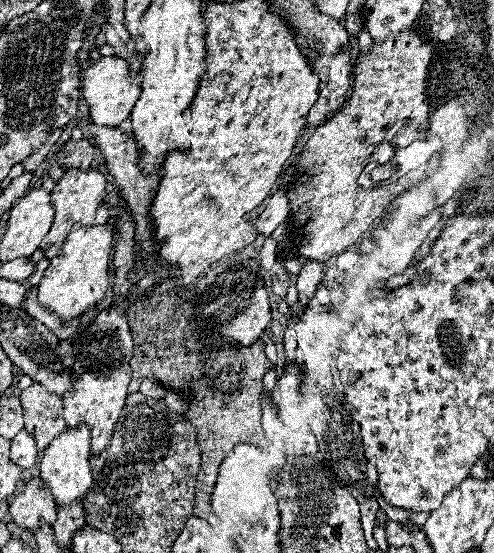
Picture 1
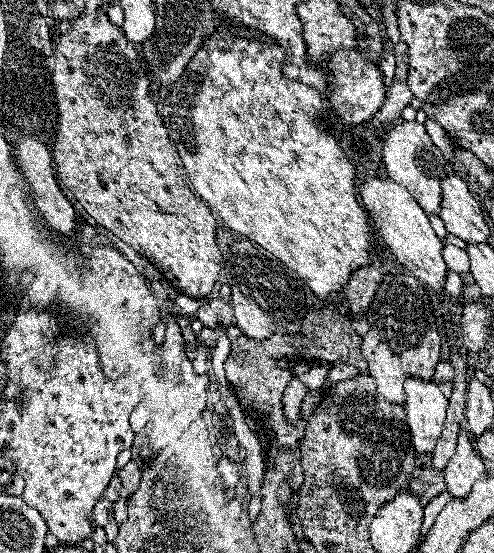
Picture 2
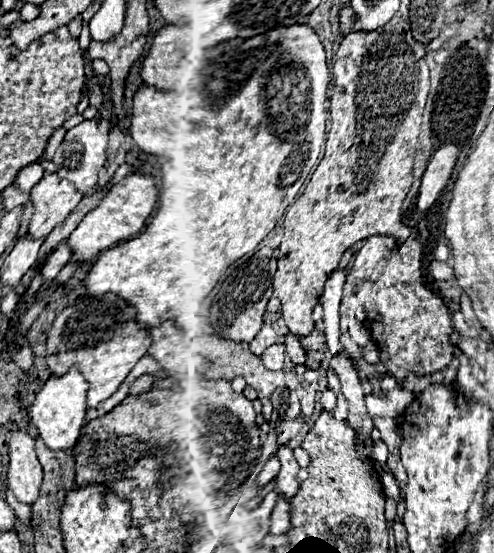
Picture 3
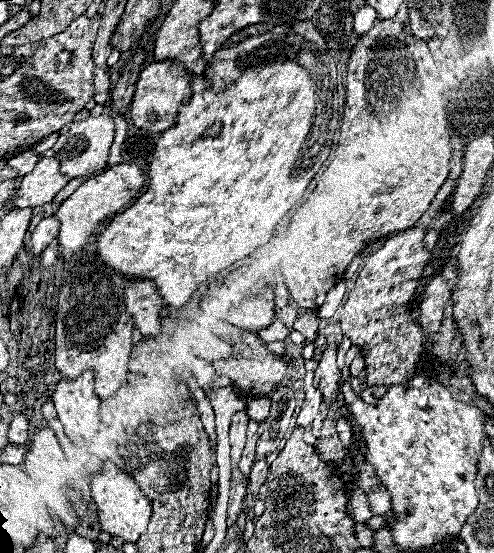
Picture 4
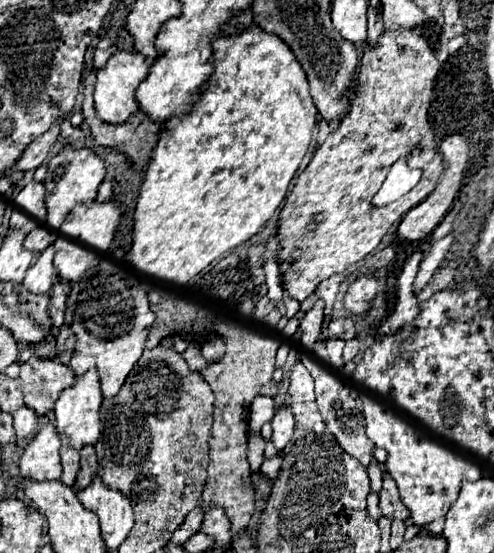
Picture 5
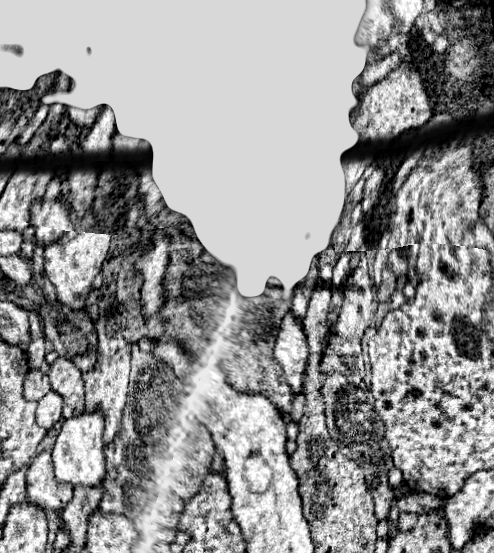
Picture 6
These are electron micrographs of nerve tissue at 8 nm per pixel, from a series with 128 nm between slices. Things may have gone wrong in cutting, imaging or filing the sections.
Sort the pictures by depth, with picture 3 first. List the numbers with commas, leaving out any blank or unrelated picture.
3, 4, 2, 5, 1, 6

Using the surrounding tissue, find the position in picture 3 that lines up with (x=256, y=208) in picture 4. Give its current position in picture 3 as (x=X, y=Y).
(x=254, y=203)

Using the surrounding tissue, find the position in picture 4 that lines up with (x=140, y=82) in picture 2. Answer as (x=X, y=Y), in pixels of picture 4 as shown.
(x=359, y=78)

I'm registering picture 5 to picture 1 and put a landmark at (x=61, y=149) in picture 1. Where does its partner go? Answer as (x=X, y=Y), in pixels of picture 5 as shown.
(x=53, y=142)

